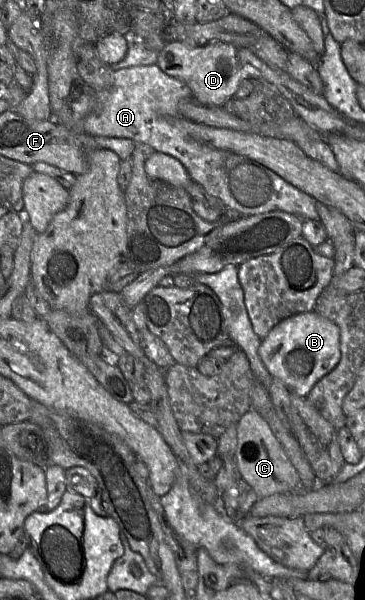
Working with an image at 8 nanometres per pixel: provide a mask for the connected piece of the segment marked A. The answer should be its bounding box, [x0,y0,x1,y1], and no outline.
[82,64,320,220]

